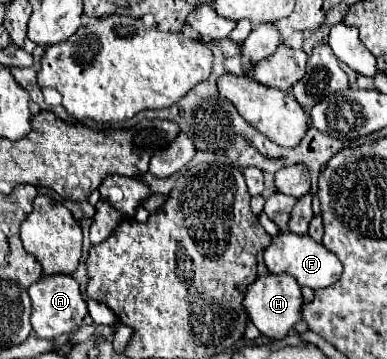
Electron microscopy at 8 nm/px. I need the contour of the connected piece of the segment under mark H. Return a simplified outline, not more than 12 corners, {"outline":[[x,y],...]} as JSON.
{"outline":[[259,276],[245,294],[251,322],[271,340],[301,320],[301,286]]}

